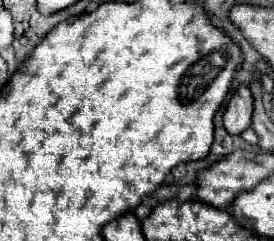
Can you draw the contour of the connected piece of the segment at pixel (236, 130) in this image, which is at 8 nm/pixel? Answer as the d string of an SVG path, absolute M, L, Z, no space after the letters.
M238 87L234 97L228 101L224 113L224 127L230 135L240 135L244 129L252 125L254 113L254 95L248 87Z

